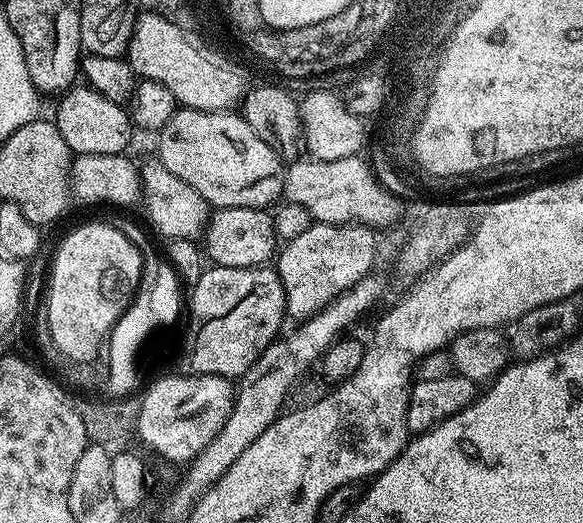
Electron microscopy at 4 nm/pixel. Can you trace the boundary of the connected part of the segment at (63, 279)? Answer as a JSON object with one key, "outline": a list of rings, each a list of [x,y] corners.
{"outline":[[[91,222],[88,226],[79,226],[63,243],[59,246],[59,251],[56,252],[55,258],[53,254],[53,261],[49,266],[49,285],[45,290],[45,303],[48,310],[48,320],[49,320],[49,332],[52,334],[52,344],[58,350],[60,355],[67,358],[75,358],[76,363],[83,364],[86,358],[91,358],[91,354],[95,354],[95,345],[97,344],[98,338],[103,338],[103,330],[108,330],[108,328],[114,328],[111,325],[112,320],[119,318],[131,305],[137,291],[139,288],[139,280],[143,276],[143,264],[144,257],[139,253],[137,247],[132,246],[130,240],[123,237],[123,233],[117,228],[111,228],[107,230],[107,226],[103,222]]]}

